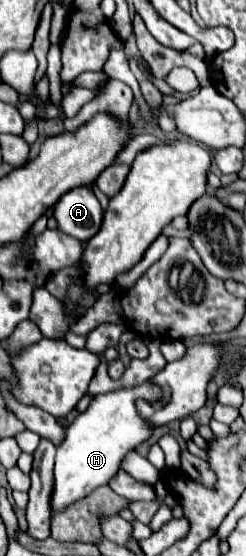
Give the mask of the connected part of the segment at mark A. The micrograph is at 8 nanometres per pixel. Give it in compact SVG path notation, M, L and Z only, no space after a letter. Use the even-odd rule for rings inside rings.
M83 185L67 191L55 203L53 217L63 233L79 241L89 241L101 227L103 207L93 189Z

